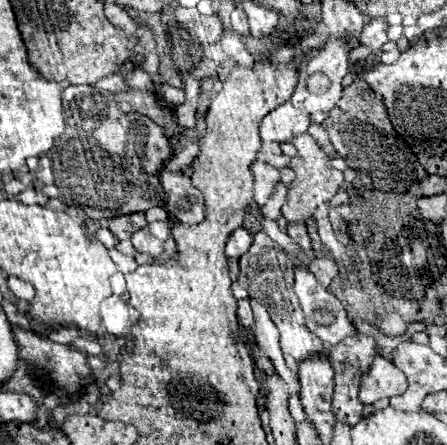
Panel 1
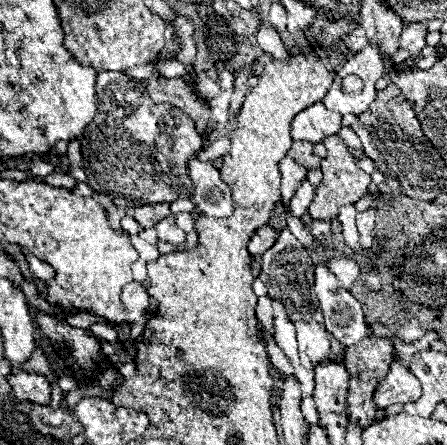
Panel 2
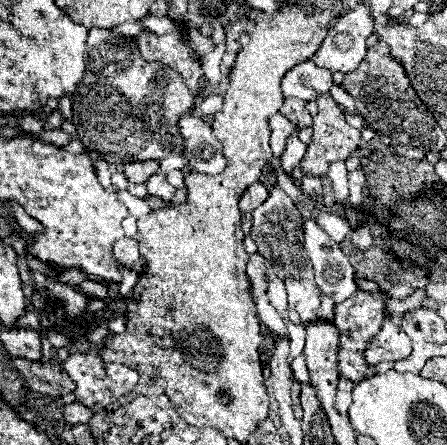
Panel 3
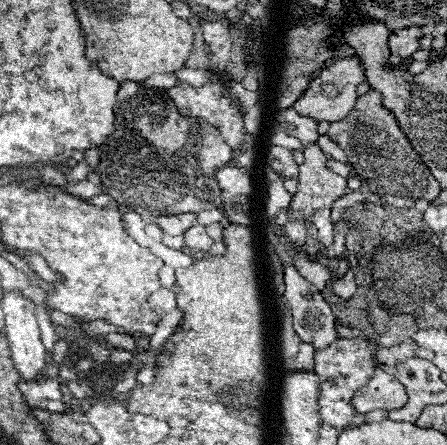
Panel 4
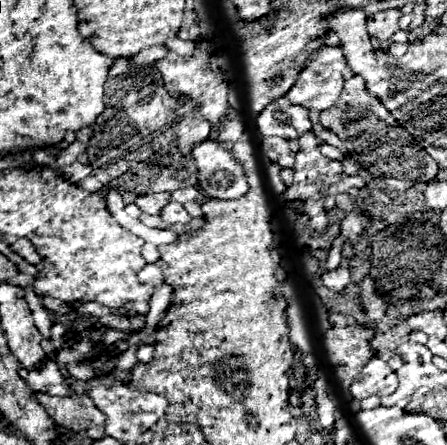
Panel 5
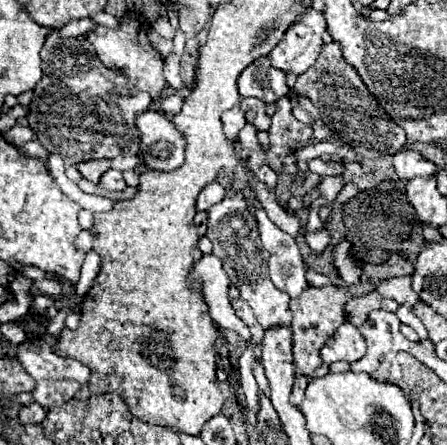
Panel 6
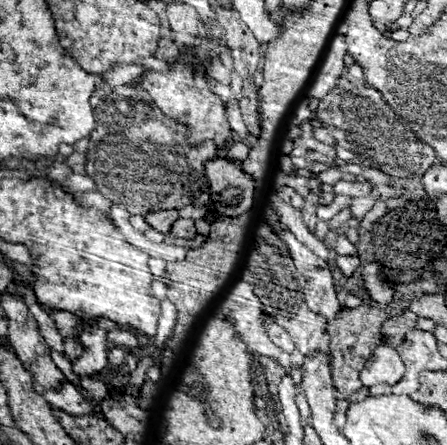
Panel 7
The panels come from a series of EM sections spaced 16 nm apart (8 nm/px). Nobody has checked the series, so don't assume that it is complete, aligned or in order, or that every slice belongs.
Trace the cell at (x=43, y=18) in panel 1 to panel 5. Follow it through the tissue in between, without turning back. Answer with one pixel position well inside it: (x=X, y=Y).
(x=126, y=7)

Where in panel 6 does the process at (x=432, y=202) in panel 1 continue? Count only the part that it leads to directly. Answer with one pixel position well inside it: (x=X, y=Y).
(x=407, y=164)

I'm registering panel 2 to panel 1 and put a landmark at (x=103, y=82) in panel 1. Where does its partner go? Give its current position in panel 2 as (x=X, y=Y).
(x=138, y=70)

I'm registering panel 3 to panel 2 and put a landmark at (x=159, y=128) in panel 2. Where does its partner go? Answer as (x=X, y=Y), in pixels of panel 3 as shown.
(x=151, y=84)

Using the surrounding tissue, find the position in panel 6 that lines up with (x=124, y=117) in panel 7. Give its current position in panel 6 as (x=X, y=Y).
(x=68, y=69)

